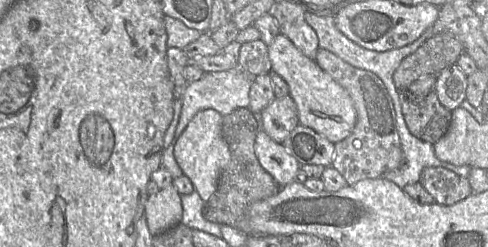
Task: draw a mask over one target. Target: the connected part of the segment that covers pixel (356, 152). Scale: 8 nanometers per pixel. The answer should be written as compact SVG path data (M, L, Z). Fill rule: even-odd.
M324 48L318 49L315 62L349 93L357 113L352 133L335 143L331 166L345 178L348 185L381 177L385 172L401 167L404 156L395 109L383 81L375 73L356 68Z

